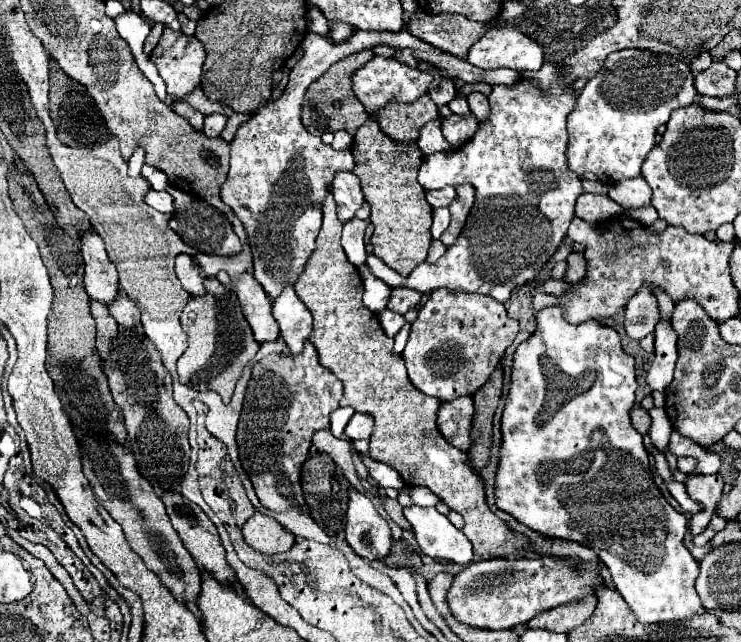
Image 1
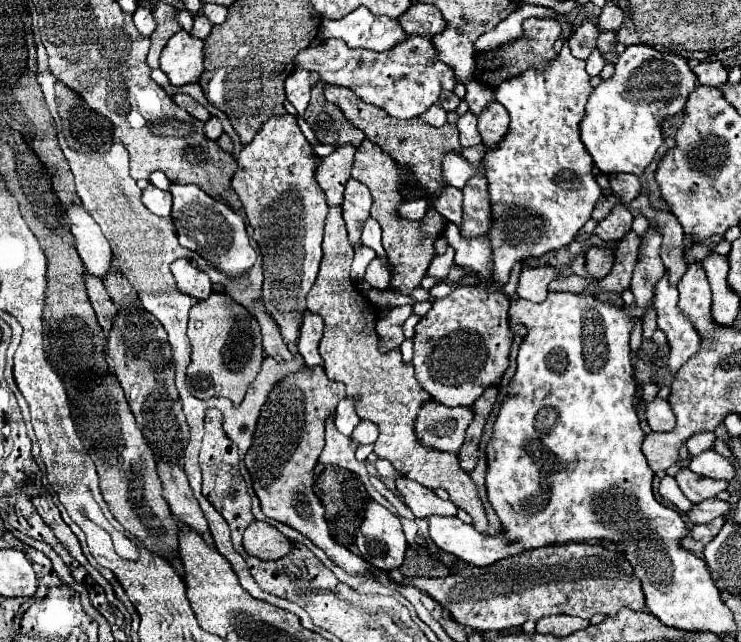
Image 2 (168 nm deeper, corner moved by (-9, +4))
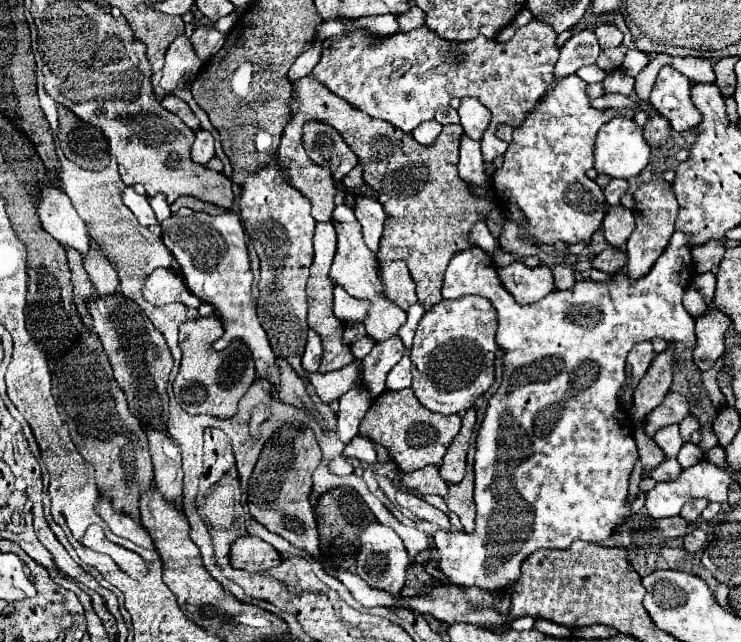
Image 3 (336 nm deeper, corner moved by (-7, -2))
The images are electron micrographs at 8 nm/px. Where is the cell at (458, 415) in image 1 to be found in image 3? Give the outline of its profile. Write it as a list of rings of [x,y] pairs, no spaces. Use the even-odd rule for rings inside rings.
[[[405,388],[399,392],[385,390],[377,398],[373,398],[371,408],[359,426],[359,434],[367,436],[375,444],[385,446],[389,458],[397,464],[397,470],[407,474],[429,464],[439,466],[451,440],[457,436],[459,428],[461,428],[461,418],[457,414],[443,416],[443,414],[429,412],[413,396],[413,390]]]

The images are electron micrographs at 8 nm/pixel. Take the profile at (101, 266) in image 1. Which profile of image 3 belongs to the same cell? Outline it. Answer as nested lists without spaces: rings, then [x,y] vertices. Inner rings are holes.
[[[43,186],[37,202],[37,214],[43,228],[61,244],[69,244],[81,254],[89,252],[87,226],[73,208],[67,194],[57,186]]]

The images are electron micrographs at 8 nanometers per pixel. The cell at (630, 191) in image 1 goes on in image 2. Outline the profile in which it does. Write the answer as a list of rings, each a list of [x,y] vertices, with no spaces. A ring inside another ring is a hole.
[[[611,194],[611,196],[603,198],[603,202],[595,207],[591,217],[599,222],[603,220],[617,204],[621,204],[621,198],[615,196],[615,194]]]

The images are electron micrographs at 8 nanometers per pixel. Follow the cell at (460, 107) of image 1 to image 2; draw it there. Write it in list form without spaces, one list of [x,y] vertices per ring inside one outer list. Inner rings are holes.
[[[465,112],[463,116],[459,116],[457,126],[459,126],[459,142],[463,148],[481,144],[481,134],[477,130],[477,116],[473,116],[473,112]]]

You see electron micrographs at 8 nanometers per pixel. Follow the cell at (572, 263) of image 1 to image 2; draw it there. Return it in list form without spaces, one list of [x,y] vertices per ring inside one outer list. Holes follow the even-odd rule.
[[[589,248],[585,254],[585,270],[593,278],[603,278],[611,272],[613,266],[613,254],[609,248]]]

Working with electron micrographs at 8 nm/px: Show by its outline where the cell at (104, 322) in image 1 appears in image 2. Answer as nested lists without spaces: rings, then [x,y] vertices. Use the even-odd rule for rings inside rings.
[[[85,274],[85,284],[87,284],[87,292],[89,292],[89,300],[93,304],[93,310],[97,312],[99,324],[105,330],[105,334],[109,334],[109,330],[113,326],[113,316],[117,316],[117,306],[111,302],[109,294],[105,292],[101,278]]]

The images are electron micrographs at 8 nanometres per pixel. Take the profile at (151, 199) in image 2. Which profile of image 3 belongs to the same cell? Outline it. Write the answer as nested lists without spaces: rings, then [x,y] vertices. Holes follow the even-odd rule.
[[[125,186],[121,198],[123,198],[123,204],[135,214],[135,218],[137,218],[137,222],[139,222],[141,226],[157,224],[157,218],[155,218],[155,214],[153,214],[151,206],[149,206],[147,196],[141,196],[141,194],[137,194],[131,186]]]

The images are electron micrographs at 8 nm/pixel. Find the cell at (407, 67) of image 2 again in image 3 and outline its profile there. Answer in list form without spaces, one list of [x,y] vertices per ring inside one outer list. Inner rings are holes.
[[[539,20],[515,30],[509,42],[497,42],[477,36],[467,42],[451,42],[439,38],[427,26],[409,32],[395,32],[391,38],[375,38],[357,30],[355,34],[339,34],[323,40],[319,64],[313,76],[333,94],[351,106],[413,132],[421,122],[433,120],[439,106],[449,106],[451,98],[477,98],[491,112],[491,130],[501,124],[521,126],[553,82],[553,66],[559,58],[555,48],[557,32]]]

